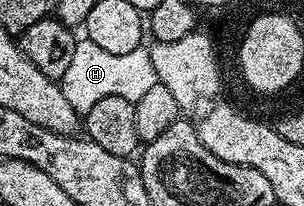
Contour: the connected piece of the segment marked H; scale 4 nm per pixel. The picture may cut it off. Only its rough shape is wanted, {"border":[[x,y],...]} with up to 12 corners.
{"border":[[78,40],[60,86],[84,115],[135,103],[156,83],[149,48],[114,54]]}

